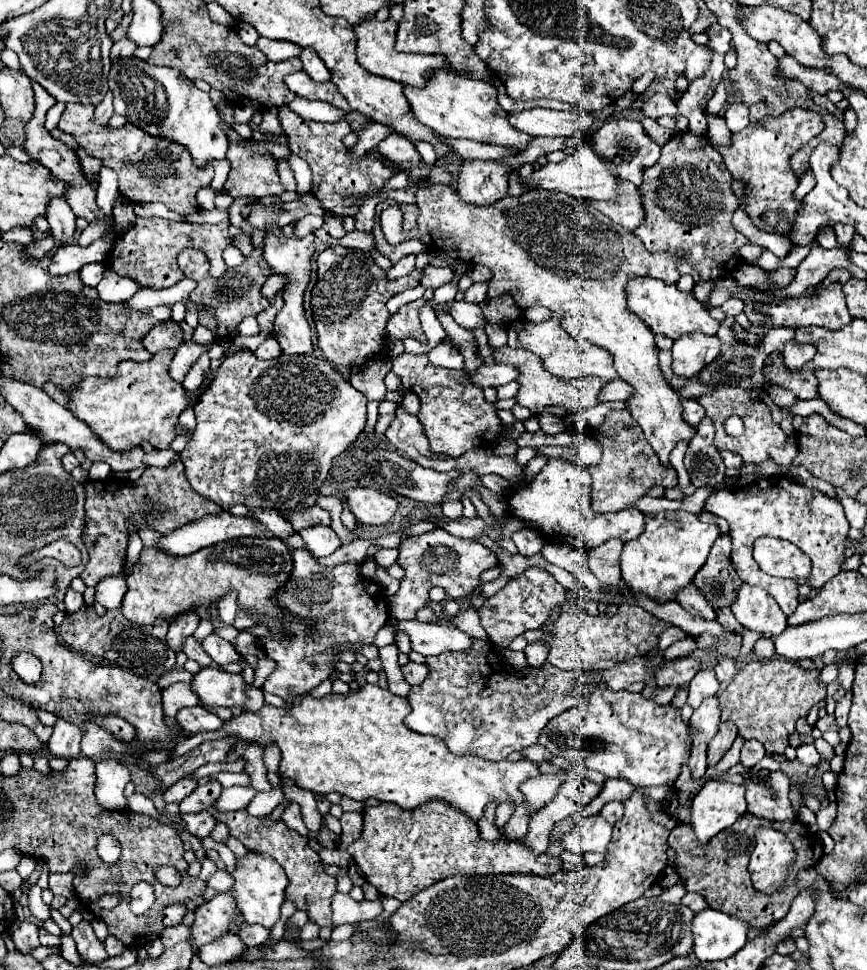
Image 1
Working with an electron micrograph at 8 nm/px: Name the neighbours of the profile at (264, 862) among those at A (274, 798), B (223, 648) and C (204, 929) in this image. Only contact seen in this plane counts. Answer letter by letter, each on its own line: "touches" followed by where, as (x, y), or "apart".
A: apart
B: apart
C: touches (234, 899)

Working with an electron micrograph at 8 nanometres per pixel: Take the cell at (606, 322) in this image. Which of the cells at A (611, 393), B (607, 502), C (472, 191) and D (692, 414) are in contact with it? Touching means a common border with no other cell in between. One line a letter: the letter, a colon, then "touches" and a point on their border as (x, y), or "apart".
A: touches (631, 388)
B: touches (646, 439)
C: touches (473, 203)
D: touches (682, 415)

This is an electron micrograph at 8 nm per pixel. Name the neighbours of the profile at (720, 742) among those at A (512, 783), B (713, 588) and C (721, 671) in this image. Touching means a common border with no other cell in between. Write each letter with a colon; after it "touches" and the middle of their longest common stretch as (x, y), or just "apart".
A: apart
B: apart
C: apart

